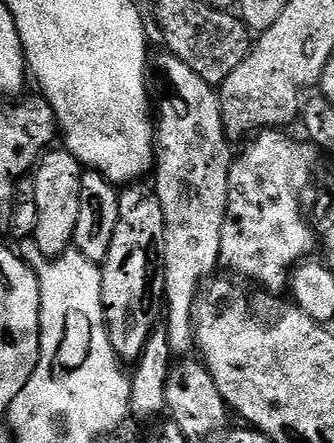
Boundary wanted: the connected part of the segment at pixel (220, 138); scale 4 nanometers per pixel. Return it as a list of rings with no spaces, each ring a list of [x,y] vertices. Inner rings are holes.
[[[164,52],[161,56],[160,74],[164,77],[165,94],[160,98],[160,106],[158,102],[156,141],[159,150],[154,167],[154,179],[156,178],[154,189],[164,217],[166,329],[173,355],[188,356],[191,355],[188,354],[191,350],[193,353],[198,333],[194,325],[194,311],[197,309],[198,299],[205,285],[204,278],[211,279],[217,273],[216,266],[221,265],[222,224],[226,220],[228,181],[232,175],[234,153],[232,154],[232,146],[228,143],[230,141],[228,129],[224,127],[222,120],[221,97],[217,87],[211,82],[202,80],[202,76],[198,76],[198,72],[190,68],[190,64],[178,60],[178,56],[174,56],[171,52]]]

